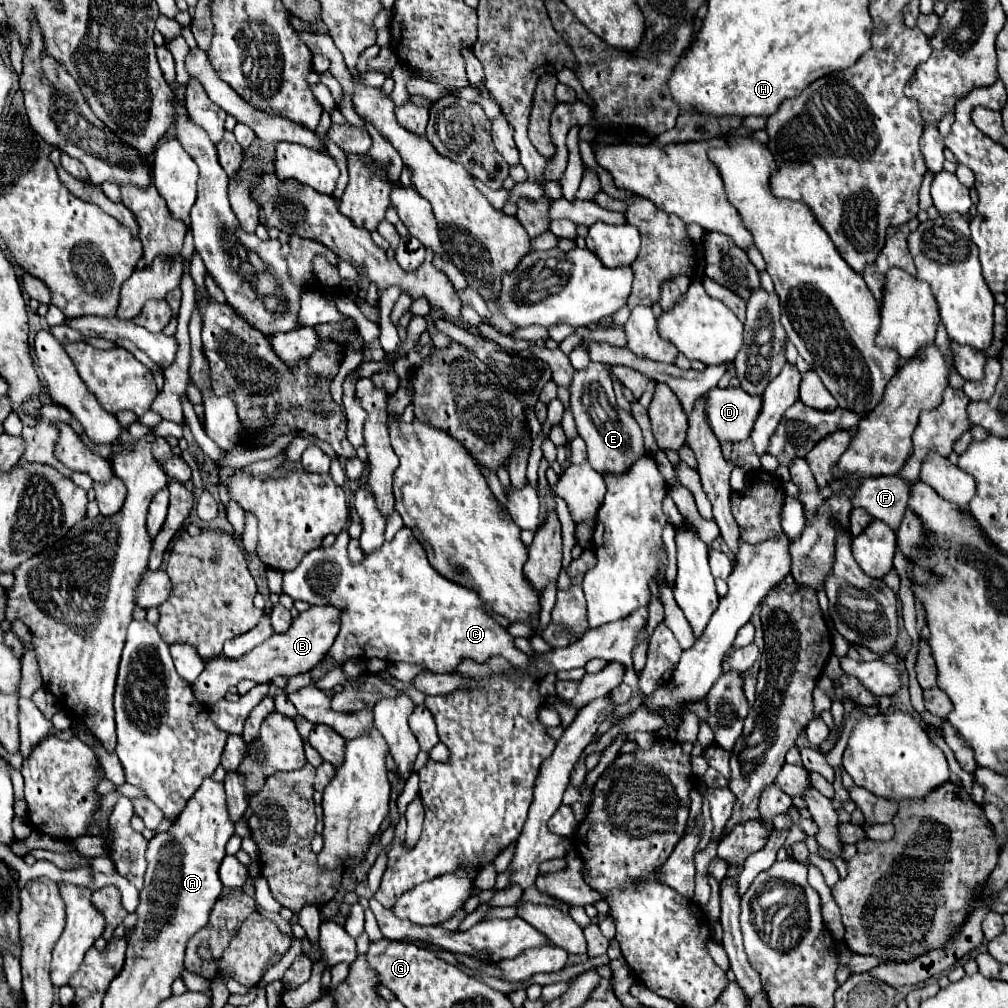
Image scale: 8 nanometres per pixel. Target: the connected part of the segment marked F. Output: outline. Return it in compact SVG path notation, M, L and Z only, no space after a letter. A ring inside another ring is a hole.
M880 475L860 481L850 503L852 509L860 507L896 531L898 519L902 519L902 513L906 511L908 497L910 485L906 485L906 481L898 481L894 475Z

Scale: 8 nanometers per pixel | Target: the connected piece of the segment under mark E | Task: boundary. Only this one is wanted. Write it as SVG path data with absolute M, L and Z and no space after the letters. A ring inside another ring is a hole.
M590 363L588 369L574 373L572 387L570 387L570 407L572 407L574 419L576 419L578 435L588 445L590 465L598 473L600 473L600 469L604 469L604 473L600 473L600 475L618 477L618 475L626 473L634 465L634 461L638 461L640 457L646 455L640 425L628 411L624 411L616 403L610 375L600 363Z

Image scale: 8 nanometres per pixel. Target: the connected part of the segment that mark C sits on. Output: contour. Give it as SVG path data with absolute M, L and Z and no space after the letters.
M402 527L394 535L394 541L384 543L378 553L364 557L360 563L350 563L346 555L348 541L350 535L344 529L330 549L320 547L310 551L298 569L284 573L282 583L282 593L292 599L308 601L310 605L330 603L344 609L340 633L328 653L340 665L350 657L378 657L388 663L404 661L438 673L454 673L464 659L486 663L490 657L502 655L512 665L518 665L520 671L538 678L532 659L522 653L514 645L514 637L488 615L480 595L436 573L428 565L426 551L410 529Z

